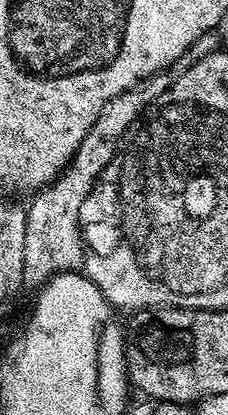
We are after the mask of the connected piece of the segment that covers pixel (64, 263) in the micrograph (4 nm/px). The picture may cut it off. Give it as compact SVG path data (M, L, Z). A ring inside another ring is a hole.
M110 105L101 111L93 127L89 127L85 139L81 139L81 147L77 147L73 159L63 168L56 181L30 198L31 205L26 206L24 286L42 287L58 273L82 270L85 246L79 226L81 207L85 199L89 199L105 167L109 167L109 163L119 154L119 147L131 130L133 113L127 107L117 106Z

